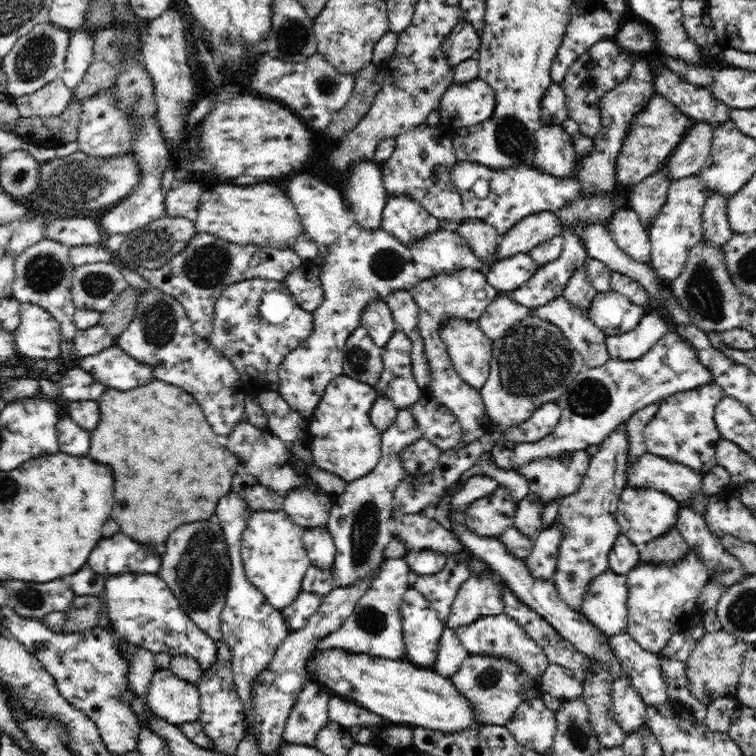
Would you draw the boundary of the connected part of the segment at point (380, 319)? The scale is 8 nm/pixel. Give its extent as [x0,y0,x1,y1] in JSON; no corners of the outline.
[360,299,398,348]

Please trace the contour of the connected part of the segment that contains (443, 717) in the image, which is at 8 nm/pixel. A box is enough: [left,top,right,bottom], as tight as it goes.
[307,649,482,733]

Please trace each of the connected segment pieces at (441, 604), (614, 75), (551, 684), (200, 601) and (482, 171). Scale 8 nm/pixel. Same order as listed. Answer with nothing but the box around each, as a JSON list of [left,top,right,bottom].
[[413,553,471,624],[559,38,635,139],[538,664,583,698],[157,514,232,640],[449,161,581,235]]

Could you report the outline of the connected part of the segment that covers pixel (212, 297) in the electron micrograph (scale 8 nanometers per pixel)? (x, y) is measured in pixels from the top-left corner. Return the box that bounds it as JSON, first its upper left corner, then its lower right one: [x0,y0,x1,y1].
[136,233,305,339]

